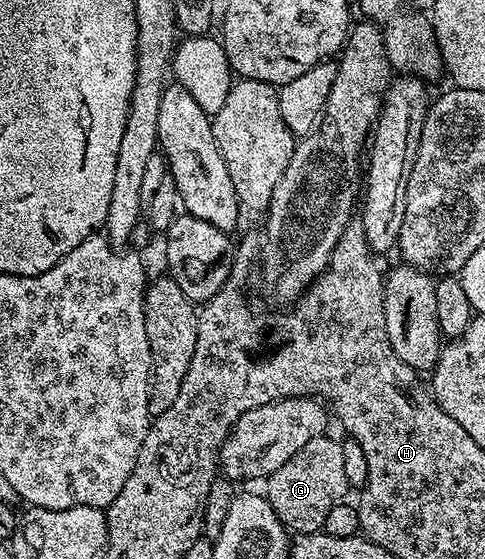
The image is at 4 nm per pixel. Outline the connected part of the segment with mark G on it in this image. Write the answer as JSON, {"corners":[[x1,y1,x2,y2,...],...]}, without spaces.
{"corners":[[330,436,309,440,299,452,293,452,293,456,289,456,289,460,285,460,277,472,265,479,265,486,266,500,283,521,284,527,299,530,295,532,318,531,325,516,329,516,329,508,333,508,342,495,339,493,348,489,343,442]]}

